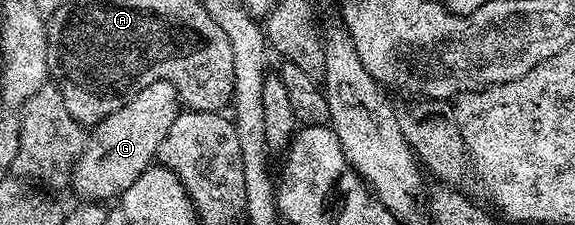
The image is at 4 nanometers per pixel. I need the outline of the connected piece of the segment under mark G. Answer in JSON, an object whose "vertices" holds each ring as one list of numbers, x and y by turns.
{"vertices":[[170,81,148,83,120,111,112,111,103,121,93,126,84,151,74,165,72,189,86,203,110,203,122,196,144,170,155,164,160,143,176,123,180,102,176,87]]}

